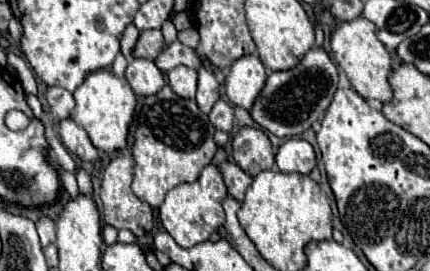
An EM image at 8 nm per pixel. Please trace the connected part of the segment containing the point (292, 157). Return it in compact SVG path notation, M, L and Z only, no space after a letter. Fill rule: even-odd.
M294 137L280 145L276 153L276 165L282 173L304 173L308 175L316 167L316 155L308 141Z

